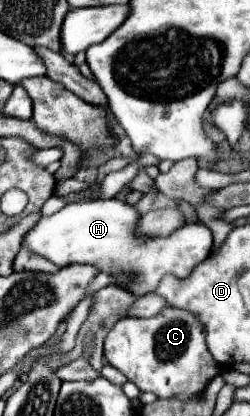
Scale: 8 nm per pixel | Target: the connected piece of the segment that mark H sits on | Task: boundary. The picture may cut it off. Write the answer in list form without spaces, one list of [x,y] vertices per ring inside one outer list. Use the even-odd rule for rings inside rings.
[[[94,199],[70,203],[52,217],[42,217],[24,237],[28,247],[64,267],[72,263],[94,265],[98,271],[114,275],[114,285],[132,295],[154,293],[164,275],[184,279],[202,263],[212,249],[212,231],[202,223],[188,223],[166,237],[150,237],[138,233],[140,213],[134,205],[120,199]]]

